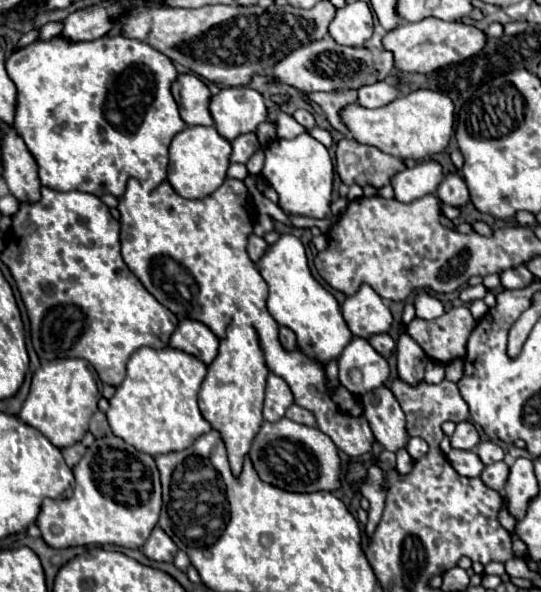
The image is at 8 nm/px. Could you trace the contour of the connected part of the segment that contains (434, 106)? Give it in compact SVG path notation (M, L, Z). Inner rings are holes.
M413 90L383 108L369 110L357 102L347 104L339 110L339 118L355 142L375 146L395 158L423 160L447 148L449 138L453 136L453 110L453 102L445 94L433 90Z

